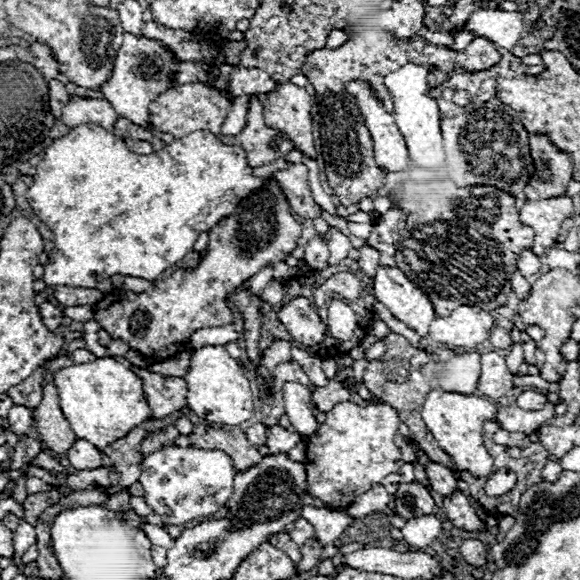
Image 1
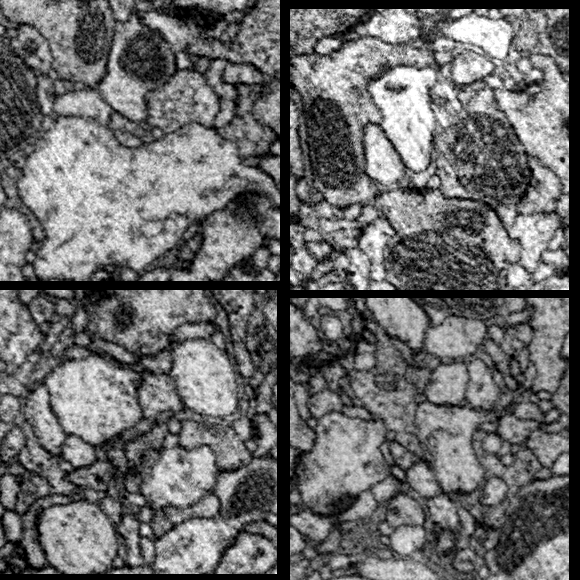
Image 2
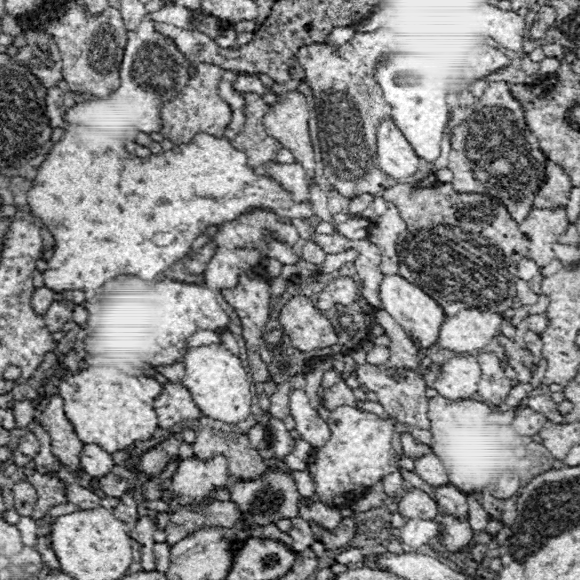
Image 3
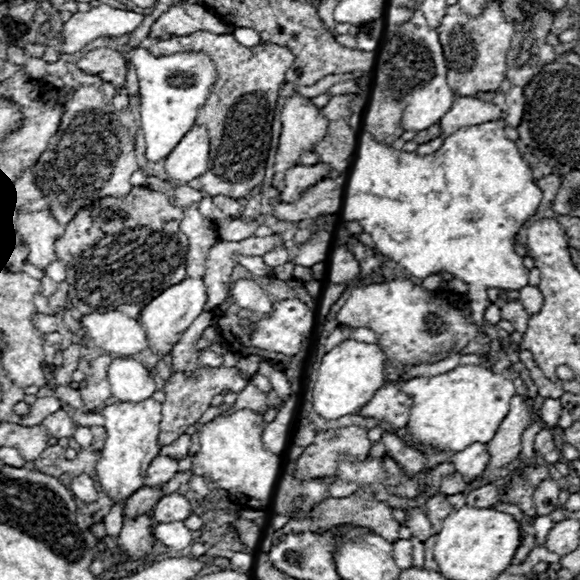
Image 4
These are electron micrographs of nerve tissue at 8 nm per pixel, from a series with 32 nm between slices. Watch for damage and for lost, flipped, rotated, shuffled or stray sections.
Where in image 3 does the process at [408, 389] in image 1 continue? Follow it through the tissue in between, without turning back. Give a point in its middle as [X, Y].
[401, 390]

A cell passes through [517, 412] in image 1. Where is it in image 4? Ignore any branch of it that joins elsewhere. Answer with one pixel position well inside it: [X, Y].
[57, 424]

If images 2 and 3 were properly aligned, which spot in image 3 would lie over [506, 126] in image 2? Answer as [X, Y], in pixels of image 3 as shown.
[517, 118]

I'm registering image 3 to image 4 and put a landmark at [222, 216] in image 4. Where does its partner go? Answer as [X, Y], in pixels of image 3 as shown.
[363, 215]

